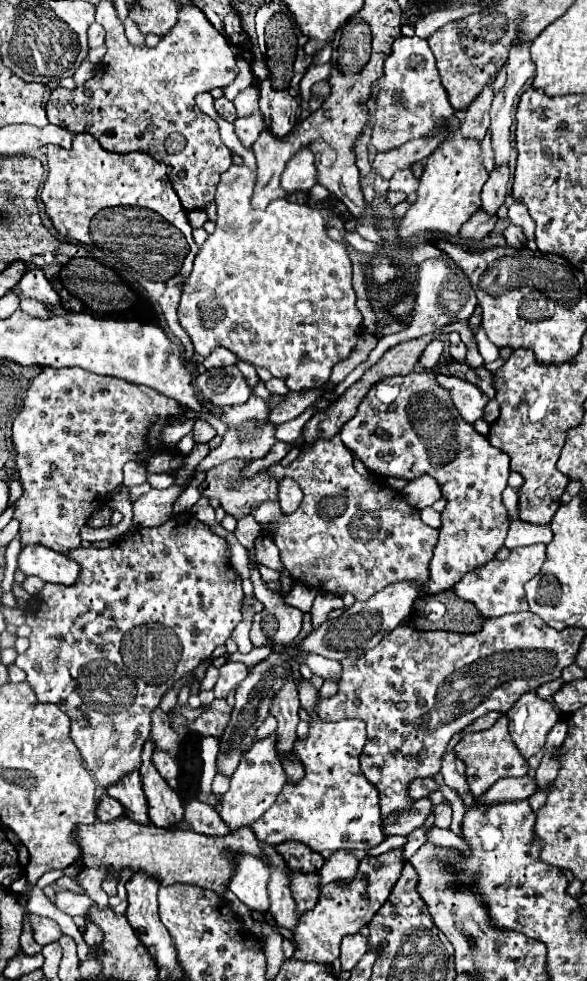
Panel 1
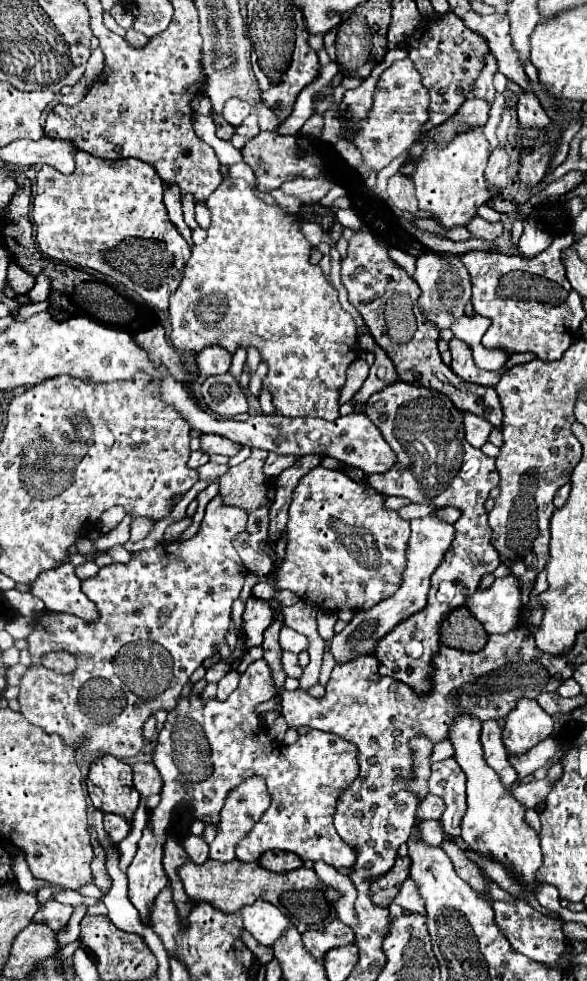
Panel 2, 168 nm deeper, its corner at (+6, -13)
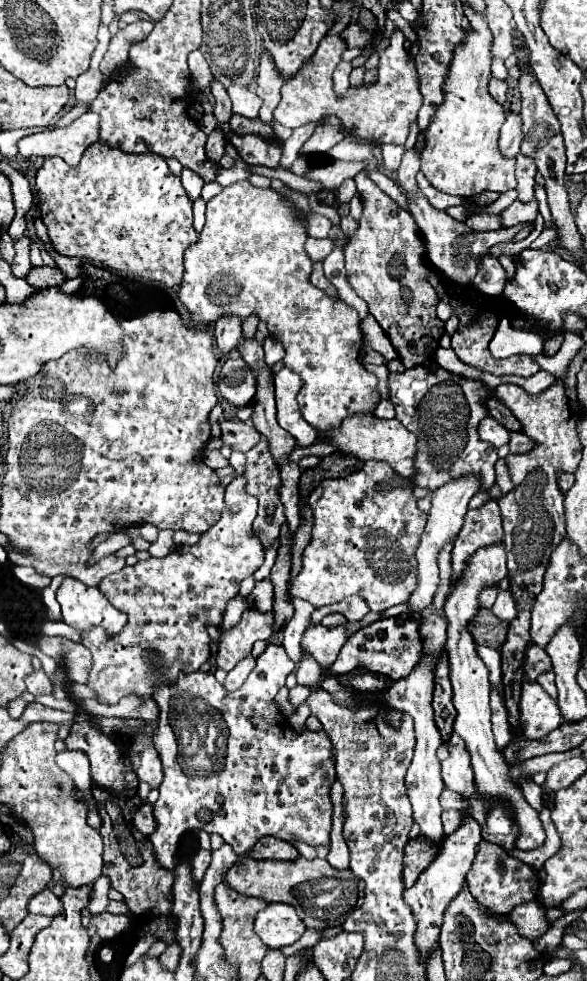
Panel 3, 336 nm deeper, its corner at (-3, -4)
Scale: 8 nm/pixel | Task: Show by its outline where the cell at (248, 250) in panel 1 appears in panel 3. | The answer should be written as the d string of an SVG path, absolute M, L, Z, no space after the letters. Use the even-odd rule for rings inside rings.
M248 179L232 183L206 203L206 225L198 241L184 253L186 271L178 297L190 313L192 327L208 327L228 315L236 315L242 321L256 315L266 321L270 335L286 349L284 365L304 381L298 393L304 419L318 431L326 431L338 427L352 413L372 413L380 395L376 391L376 375L368 373L358 359L362 349L358 311L310 283L312 259L304 249L306 239L304 217L284 195L274 189L258 189Z

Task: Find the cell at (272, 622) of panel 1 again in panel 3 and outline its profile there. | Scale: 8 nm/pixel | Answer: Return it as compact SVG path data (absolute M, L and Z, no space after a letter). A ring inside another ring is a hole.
M312 625L308 627L308 633L304 633L302 637L302 649L314 655L314 659L322 665L322 669L330 667L336 661L344 643L346 643L344 625L340 627Z

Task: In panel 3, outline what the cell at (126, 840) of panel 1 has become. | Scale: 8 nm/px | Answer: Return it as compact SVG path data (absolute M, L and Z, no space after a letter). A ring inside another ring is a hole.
M240 857L236 865L232 865L224 875L224 883L232 885L232 889L236 889L242 895L260 897L264 901L282 901L296 907L300 919L310 929L326 929L332 921L344 917L348 911L356 907L356 881L344 879L354 879L352 871L338 871L324 859L310 861L304 857L298 857L294 861L256 861L252 857Z

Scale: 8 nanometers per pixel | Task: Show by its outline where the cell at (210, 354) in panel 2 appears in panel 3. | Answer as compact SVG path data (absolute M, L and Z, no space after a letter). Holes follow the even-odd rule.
M222 317L214 323L214 337L222 355L232 353L242 339L242 321L238 317Z

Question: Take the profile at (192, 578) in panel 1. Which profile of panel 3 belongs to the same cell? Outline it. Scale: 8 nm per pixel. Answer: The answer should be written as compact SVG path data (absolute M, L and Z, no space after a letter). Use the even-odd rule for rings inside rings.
M238 475L230 485L226 485L226 509L216 525L212 525L196 545L188 545L174 549L170 555L158 559L148 557L146 561L138 561L132 567L124 567L98 585L102 595L116 605L122 613L128 615L128 623L116 637L108 637L104 629L96 627L88 633L82 633L82 645L92 653L92 671L88 675L88 687L96 691L96 699L106 705L118 703L122 697L134 693L140 699L152 699L156 683L172 685L178 675L198 671L202 663L210 657L210 635L206 625L220 625L222 615L226 611L226 603L238 595L242 579L252 575L264 563L264 547L260 539L252 531L252 523L256 519L258 501L244 493L244 477Z

